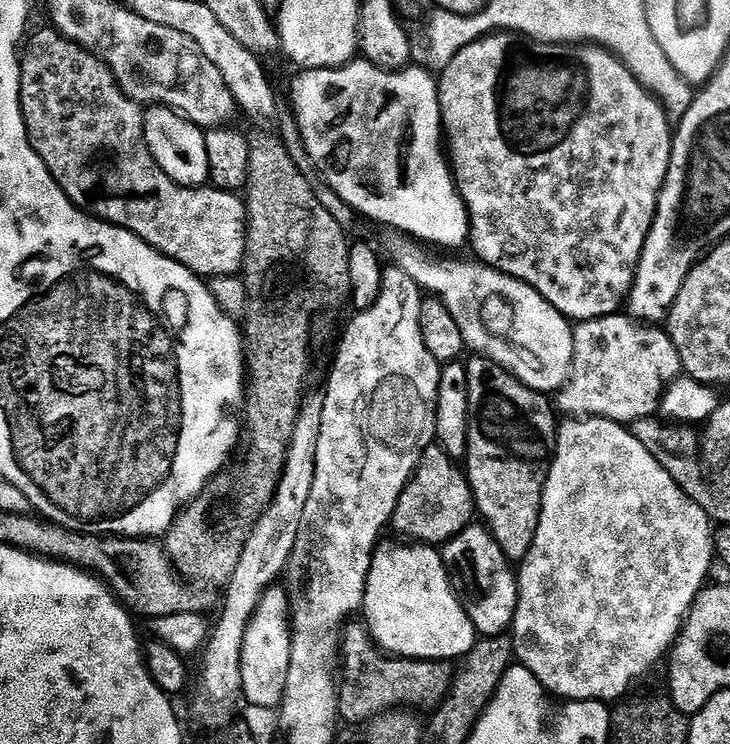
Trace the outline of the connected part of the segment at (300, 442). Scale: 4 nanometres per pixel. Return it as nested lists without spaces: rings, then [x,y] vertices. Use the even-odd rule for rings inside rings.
[[[309,391],[300,414],[294,424],[292,445],[288,448],[288,457],[284,463],[284,473],[278,482],[278,490],[270,506],[252,525],[247,533],[248,544],[241,547],[238,566],[228,579],[224,596],[224,609],[220,612],[220,621],[215,621],[210,632],[210,639],[203,649],[204,665],[200,668],[200,693],[192,712],[208,728],[222,728],[232,716],[236,703],[241,703],[244,687],[242,686],[242,642],[246,638],[246,626],[256,613],[256,607],[265,592],[285,575],[289,560],[292,559],[294,542],[306,510],[306,501],[310,498],[310,486],[314,486],[316,469],[316,447],[318,434],[322,430],[322,410],[324,409],[324,392]]]

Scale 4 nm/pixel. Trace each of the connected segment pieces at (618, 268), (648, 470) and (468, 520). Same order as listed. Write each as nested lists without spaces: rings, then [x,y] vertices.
[[[507,30],[481,35],[473,44],[467,44],[439,73],[438,87],[446,156],[450,161],[452,179],[456,181],[456,189],[460,191],[468,211],[468,235],[470,248],[476,251],[475,259],[513,276],[515,280],[526,282],[569,321],[597,320],[603,316],[617,315],[628,299],[628,291],[632,289],[636,264],[640,260],[646,234],[650,234],[650,226],[656,217],[660,188],[670,166],[674,128],[659,100],[642,87],[638,78],[607,48],[587,42],[548,44],[544,40],[532,40],[519,32]]]
[[[582,416],[568,418],[565,421],[565,424],[563,421],[556,429],[556,450],[544,483],[538,534],[534,534],[534,546],[530,546],[530,554],[526,554],[526,558],[518,564],[518,606],[510,635],[515,659],[523,668],[530,670],[534,678],[538,678],[545,692],[553,697],[565,696],[563,699],[568,702],[616,702],[627,697],[632,683],[642,679],[660,659],[661,663],[675,644],[680,629],[684,627],[687,614],[692,609],[692,603],[696,601],[697,594],[709,579],[714,561],[714,524],[706,508],[704,512],[705,505],[691,500],[680,489],[680,483],[668,473],[661,457],[642,442],[638,442],[638,438],[625,425],[615,424],[613,420],[601,416]]]
[[[439,446],[427,448],[418,462],[416,473],[410,477],[398,498],[399,514],[392,517],[391,527],[408,536],[404,538],[409,541],[440,546],[473,523],[472,487],[468,484],[467,475],[455,467],[459,468]]]

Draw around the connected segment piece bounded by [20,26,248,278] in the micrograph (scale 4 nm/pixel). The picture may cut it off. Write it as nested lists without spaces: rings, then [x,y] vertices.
[[[45,26],[41,32],[34,32],[27,37],[20,57],[20,105],[24,115],[24,125],[28,131],[28,140],[31,142],[33,150],[38,154],[38,158],[42,158],[42,162],[48,167],[48,173],[52,175],[54,182],[58,182],[60,189],[75,202],[77,208],[83,208],[91,215],[108,221],[109,224],[116,224],[119,228],[125,228],[128,232],[133,232],[135,236],[142,238],[154,250],[161,252],[163,256],[174,258],[182,266],[186,266],[195,276],[215,278],[217,276],[237,275],[244,266],[246,242],[248,241],[248,206],[245,197],[212,186],[181,186],[174,183],[156,165],[155,158],[148,153],[148,143],[144,140],[144,112],[141,105],[135,104],[121,90],[120,83],[116,81],[108,66],[103,64],[94,53],[88,52],[82,46],[78,46],[73,40],[67,40],[65,36],[61,36],[51,26]]]

